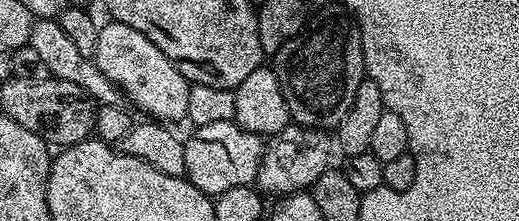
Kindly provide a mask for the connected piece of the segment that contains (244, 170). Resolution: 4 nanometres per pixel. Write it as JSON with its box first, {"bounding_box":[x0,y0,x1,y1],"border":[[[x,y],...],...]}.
{"bounding_box":[184,121,263,197],"border":[[[215,121],[215,125],[203,125],[192,133],[190,139],[184,140],[184,178],[194,183],[204,195],[216,197],[238,185],[256,184],[263,150],[262,136],[243,129],[236,121]]]}

